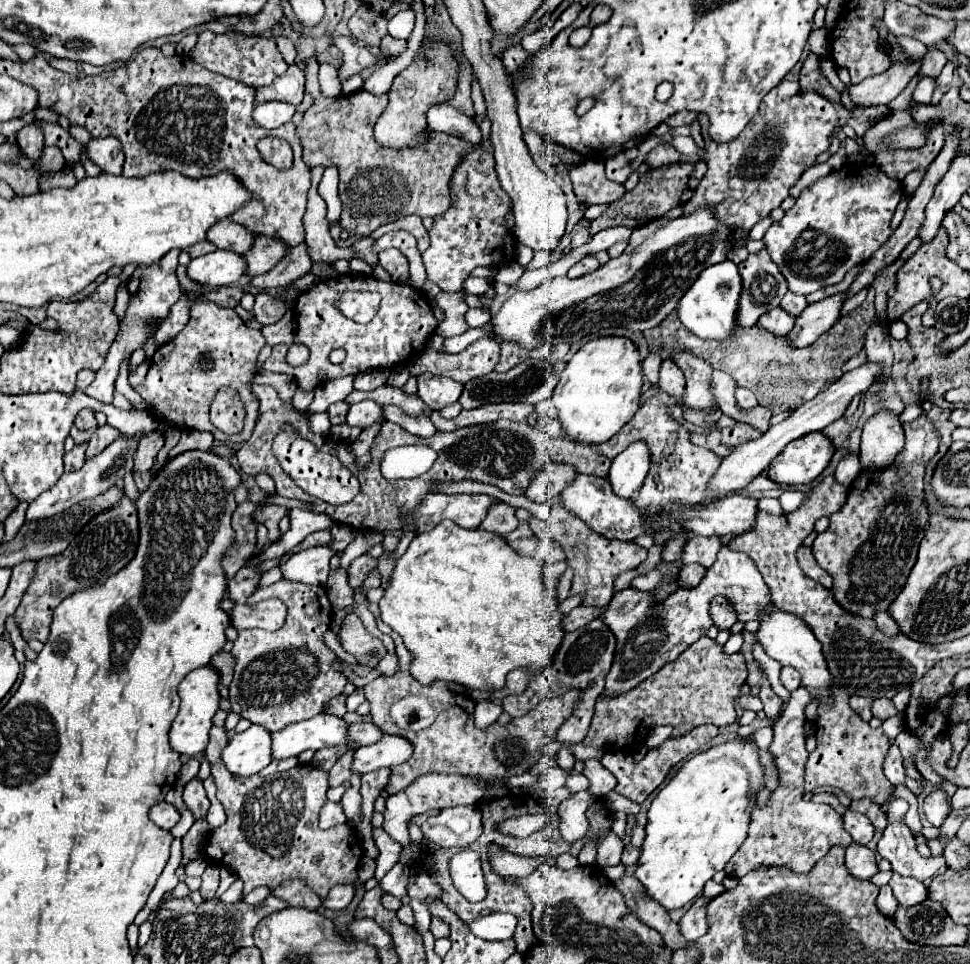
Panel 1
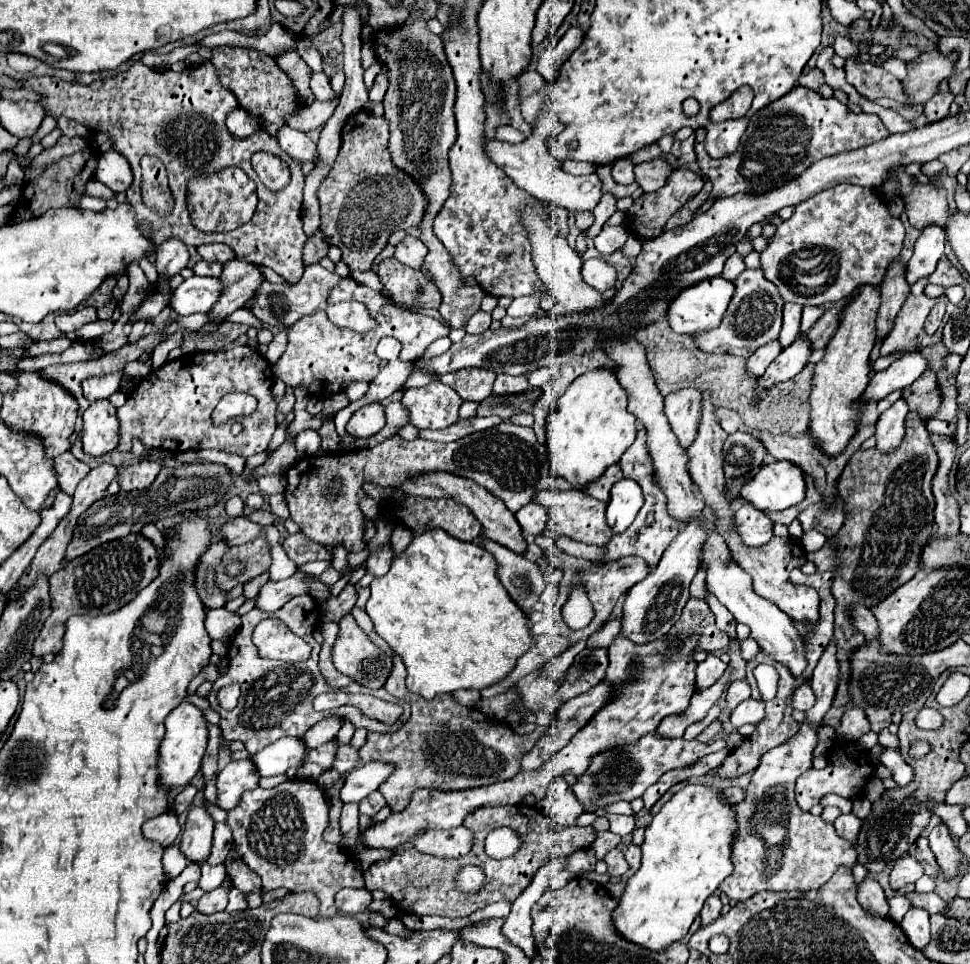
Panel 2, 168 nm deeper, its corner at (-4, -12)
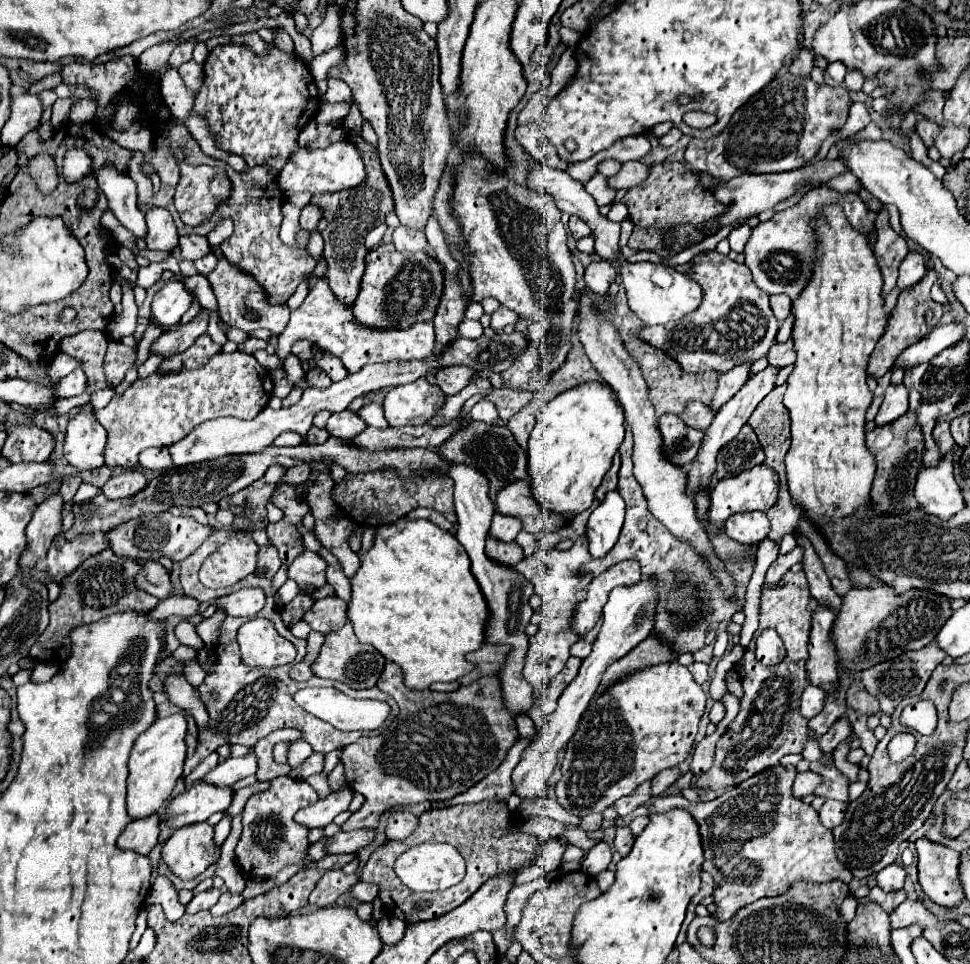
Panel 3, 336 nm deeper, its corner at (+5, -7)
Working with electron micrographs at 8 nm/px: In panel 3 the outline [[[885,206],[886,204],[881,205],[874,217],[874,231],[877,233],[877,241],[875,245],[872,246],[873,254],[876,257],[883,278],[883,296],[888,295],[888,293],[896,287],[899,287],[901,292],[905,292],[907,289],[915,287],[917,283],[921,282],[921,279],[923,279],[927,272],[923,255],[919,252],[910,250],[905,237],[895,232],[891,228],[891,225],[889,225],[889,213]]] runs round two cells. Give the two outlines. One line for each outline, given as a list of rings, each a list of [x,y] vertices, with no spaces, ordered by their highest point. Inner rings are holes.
[[[886,204],[881,205],[874,217],[874,231],[877,241],[873,248],[880,273],[883,278],[883,296],[896,288],[898,270],[901,262],[910,253],[909,245],[900,233],[895,232],[889,225],[889,213]]]
[[[910,250],[908,257],[905,257],[901,262],[896,287],[899,287],[901,292],[905,292],[920,283],[926,272],[927,268],[923,255]]]

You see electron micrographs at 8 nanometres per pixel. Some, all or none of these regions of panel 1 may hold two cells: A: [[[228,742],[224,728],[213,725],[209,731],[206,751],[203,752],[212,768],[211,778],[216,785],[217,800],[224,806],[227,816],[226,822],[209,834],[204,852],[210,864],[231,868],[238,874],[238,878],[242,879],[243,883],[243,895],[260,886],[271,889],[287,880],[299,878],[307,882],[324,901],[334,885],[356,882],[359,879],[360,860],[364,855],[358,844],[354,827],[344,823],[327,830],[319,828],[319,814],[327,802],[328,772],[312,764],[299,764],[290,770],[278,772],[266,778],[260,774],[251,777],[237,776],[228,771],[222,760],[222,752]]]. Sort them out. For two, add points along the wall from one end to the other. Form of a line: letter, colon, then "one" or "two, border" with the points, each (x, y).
A: one

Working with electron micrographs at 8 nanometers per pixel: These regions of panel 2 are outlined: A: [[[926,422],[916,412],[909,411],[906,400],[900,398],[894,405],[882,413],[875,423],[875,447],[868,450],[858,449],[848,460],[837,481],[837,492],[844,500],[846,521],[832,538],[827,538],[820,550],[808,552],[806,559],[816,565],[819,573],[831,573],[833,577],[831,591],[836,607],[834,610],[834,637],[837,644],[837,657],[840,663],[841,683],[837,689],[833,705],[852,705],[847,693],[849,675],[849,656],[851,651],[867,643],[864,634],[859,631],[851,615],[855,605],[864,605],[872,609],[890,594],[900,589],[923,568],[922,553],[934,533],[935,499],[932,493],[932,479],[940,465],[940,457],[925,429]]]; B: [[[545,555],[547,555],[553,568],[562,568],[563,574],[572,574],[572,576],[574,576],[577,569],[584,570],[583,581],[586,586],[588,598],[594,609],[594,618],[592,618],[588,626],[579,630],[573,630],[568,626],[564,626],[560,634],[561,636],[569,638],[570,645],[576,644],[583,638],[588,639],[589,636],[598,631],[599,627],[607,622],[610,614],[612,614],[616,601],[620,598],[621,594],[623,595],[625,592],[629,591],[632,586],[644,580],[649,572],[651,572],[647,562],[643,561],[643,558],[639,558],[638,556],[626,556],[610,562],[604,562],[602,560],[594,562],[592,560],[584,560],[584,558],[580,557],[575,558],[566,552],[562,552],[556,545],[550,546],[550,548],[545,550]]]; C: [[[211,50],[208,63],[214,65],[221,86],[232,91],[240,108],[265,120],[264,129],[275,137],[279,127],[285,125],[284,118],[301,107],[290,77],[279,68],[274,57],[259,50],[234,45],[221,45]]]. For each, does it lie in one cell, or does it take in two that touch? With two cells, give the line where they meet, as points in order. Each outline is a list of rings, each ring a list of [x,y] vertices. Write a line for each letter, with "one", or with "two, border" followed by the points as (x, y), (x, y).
A: two, border (909, 411), (904, 420), (903, 437), (897, 448), (887, 453), (882, 453), (874, 447)
B: one
C: one

